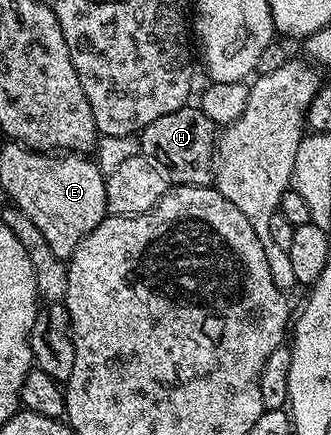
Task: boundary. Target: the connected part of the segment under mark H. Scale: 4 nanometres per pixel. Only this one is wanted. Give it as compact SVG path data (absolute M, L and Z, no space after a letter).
M187 104L160 120L152 120L137 135L141 157L161 170L167 183L174 186L204 186L216 170L216 127L201 108Z

